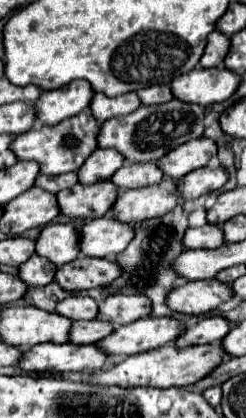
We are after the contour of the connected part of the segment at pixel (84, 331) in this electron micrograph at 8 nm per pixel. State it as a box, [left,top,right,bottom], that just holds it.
[70,319,114,343]

